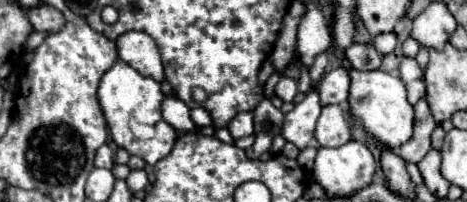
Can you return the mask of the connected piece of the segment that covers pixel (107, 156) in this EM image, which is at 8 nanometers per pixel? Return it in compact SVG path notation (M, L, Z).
M107 144L97 150L95 166L97 166L97 168L107 168L107 170L111 170L111 166L113 166L113 152L111 152L111 148L109 148Z

